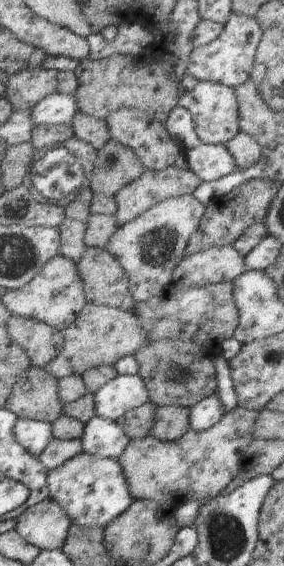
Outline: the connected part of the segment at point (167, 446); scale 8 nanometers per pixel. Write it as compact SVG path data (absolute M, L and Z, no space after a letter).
M235 406L213 427L199 433L189 429L177 441L161 441L151 436L130 439L117 461L131 497L134 500L153 500L163 505L165 494L176 495L182 501L203 501L220 496L227 485L239 476L242 459L254 440L253 427L257 415L258 411Z

